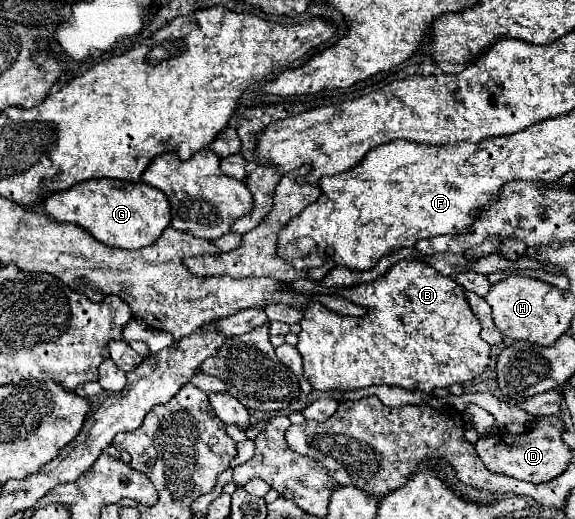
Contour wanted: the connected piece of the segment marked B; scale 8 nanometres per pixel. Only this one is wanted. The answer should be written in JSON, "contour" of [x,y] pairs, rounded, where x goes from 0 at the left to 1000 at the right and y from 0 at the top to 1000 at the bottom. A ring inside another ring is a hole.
{"contour":[[[696,503],[654,541],[595,557],[588,568],[637,592],[640,603],[633,611],[598,611],[553,584],[539,584],[529,595],[515,672],[529,692],[529,730],[550,753],[685,742],[710,753],[748,757],[758,746],[776,750],[786,738],[821,734],[852,703],[852,665],[835,653],[838,630],[807,572],[803,549],[797,549],[790,534],[769,530],[734,503]]]}

